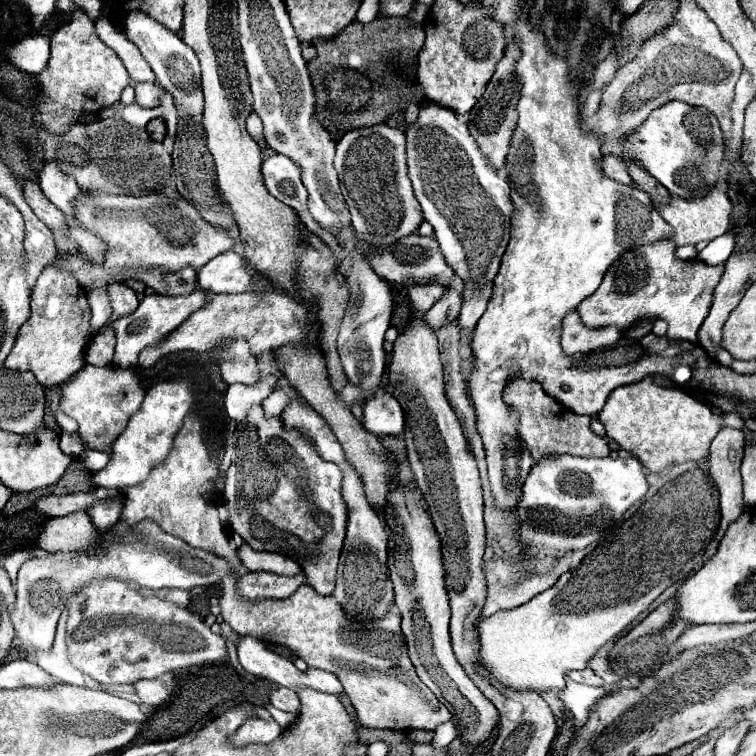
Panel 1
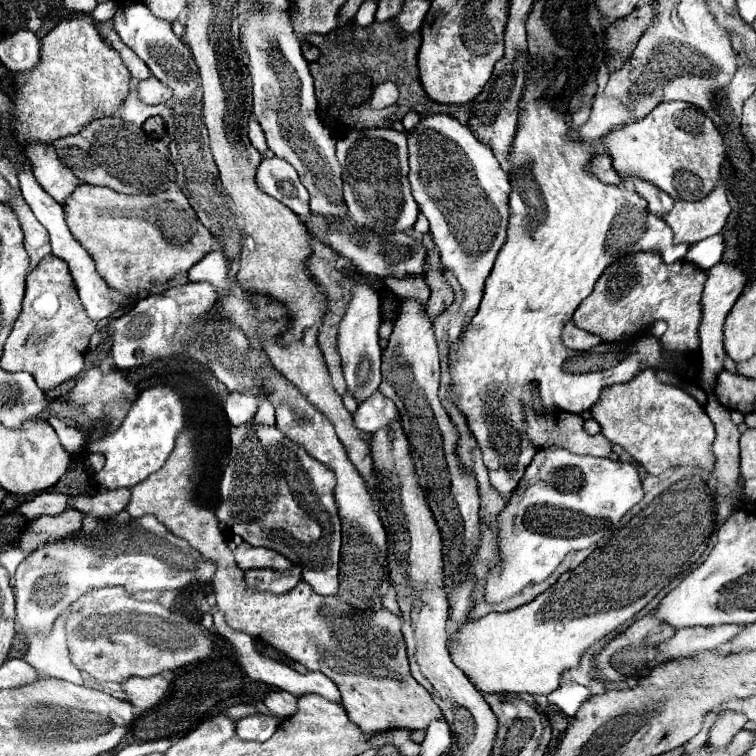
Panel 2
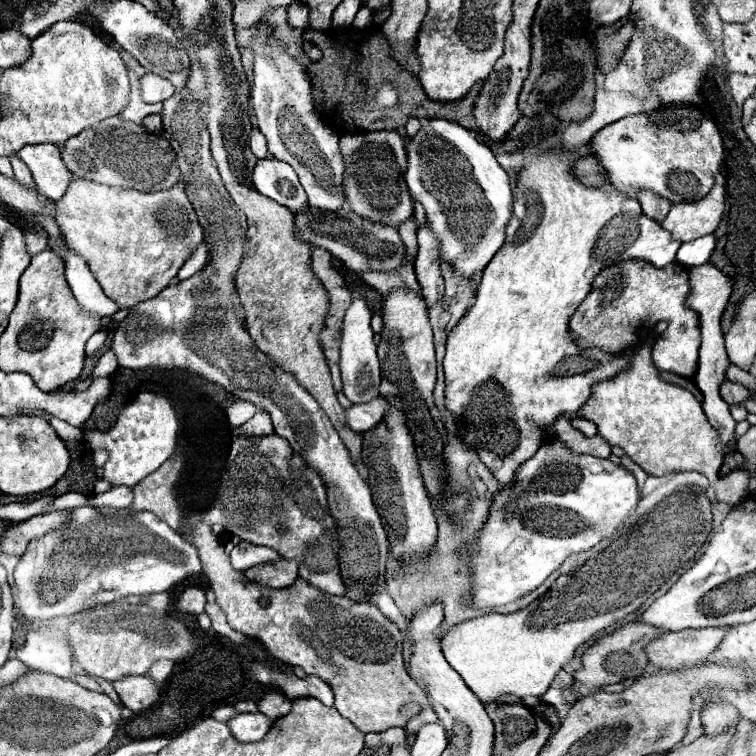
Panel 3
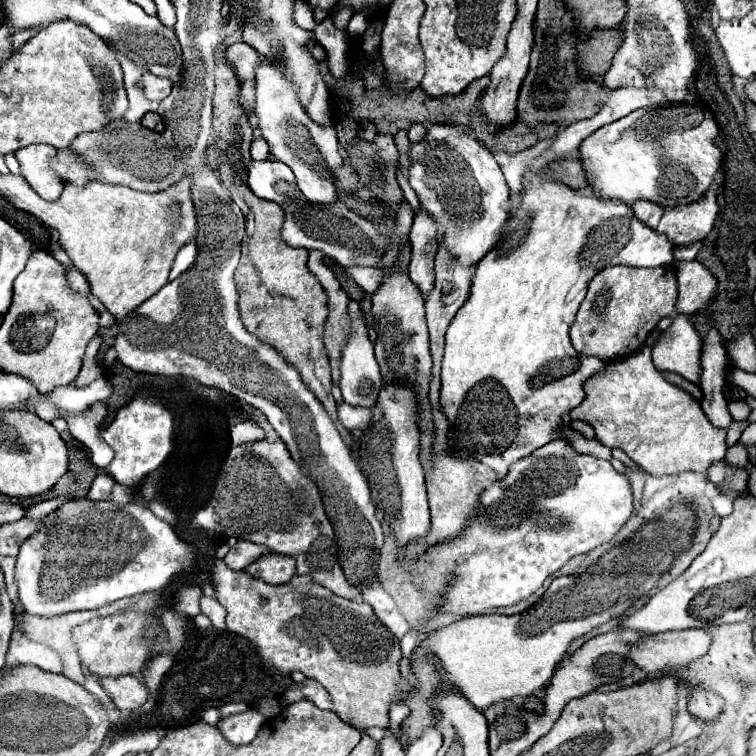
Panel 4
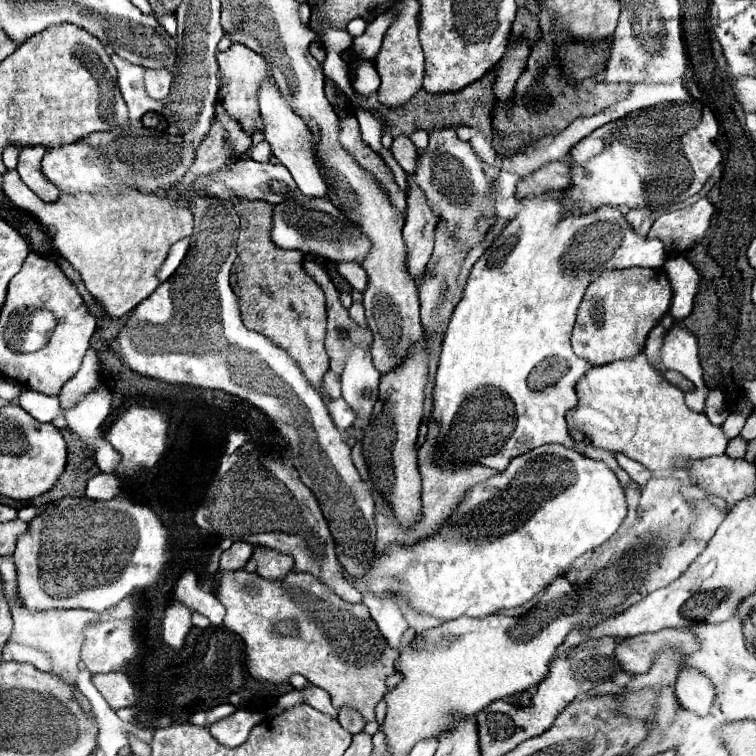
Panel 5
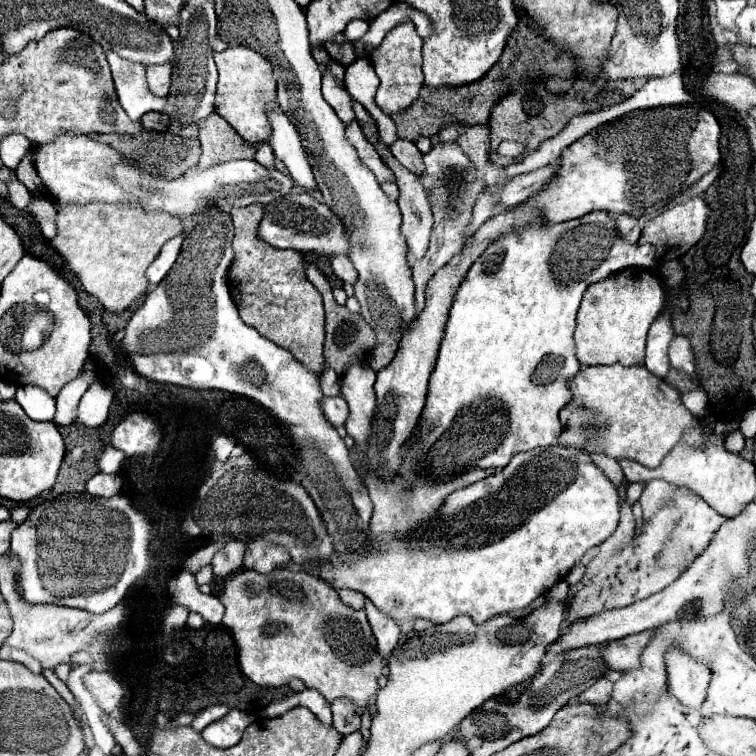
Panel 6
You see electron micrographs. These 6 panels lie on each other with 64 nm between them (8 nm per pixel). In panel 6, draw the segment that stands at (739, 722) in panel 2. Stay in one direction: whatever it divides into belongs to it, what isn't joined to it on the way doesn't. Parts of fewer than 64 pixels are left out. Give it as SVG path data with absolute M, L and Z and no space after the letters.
M672 648L666 654L668 690L688 708L700 708L706 700L710 670L686 652Z

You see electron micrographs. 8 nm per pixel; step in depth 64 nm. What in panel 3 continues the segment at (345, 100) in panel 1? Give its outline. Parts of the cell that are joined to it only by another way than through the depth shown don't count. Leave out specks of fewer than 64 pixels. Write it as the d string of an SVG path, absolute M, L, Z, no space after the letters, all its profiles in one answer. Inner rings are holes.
M342 28L342 30L332 30L332 32L316 32L316 30L304 30L304 40L316 44L322 48L324 56L318 62L312 62L308 68L314 76L314 84L322 92L322 110L320 118L324 120L326 126L336 130L338 134L346 132L356 132L356 130L396 130L398 126L404 126L410 116L416 118L448 118L456 120L468 130L476 130L474 118L470 116L470 110L474 108L474 100L482 88L482 84L476 84L472 92L458 102L444 102L446 106L434 106L438 102L428 100L424 96L424 90L420 88L420 82L414 74L410 74L402 64L398 64L392 58L392 46L384 38L380 28L366 28L366 30L356 30L356 28ZM382 84L394 84L394 88L400 94L400 102L394 108L382 108L374 104L374 94Z

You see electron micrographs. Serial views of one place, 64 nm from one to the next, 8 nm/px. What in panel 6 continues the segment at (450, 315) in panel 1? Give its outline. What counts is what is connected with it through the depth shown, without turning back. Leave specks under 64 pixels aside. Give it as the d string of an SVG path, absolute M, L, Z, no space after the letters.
M364 126L362 130L364 130L366 138L370 138L370 142L376 144L376 152L380 154L380 158L388 164L388 168L390 168L390 170L394 172L394 176L396 176L396 182L398 182L398 188L400 188L398 206L400 206L402 220L404 220L404 222L402 222L402 234L404 234L406 244L408 244L408 262L410 262L410 266L412 266L416 260L420 260L420 258L426 254L428 244L430 244L430 230L432 230L432 224L434 224L434 216L432 216L432 208L430 208L430 202L428 202L428 194L426 194L424 186L420 184L420 178L418 178L416 174L412 174L410 170L406 170L406 168L392 156L390 148L382 144L382 140L380 140L378 134L376 134L376 128Z

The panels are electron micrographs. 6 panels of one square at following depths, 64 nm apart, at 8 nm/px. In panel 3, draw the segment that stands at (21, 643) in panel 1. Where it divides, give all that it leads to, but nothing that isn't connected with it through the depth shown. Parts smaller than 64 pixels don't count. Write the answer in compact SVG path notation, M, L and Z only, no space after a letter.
M90 506L76 508L70 512L72 512L72 520L68 522L68 526L60 530L52 530L38 540L32 540L14 570L14 582L18 590L16 610L18 610L18 616L24 618L26 622L42 622L54 616L76 614L76 612L88 610L92 604L112 602L132 594L166 592L166 590L172 590L176 584L184 582L186 578L202 574L196 548L192 548L188 540L176 534L168 524L158 520L152 512L134 514L128 508L98 510Z

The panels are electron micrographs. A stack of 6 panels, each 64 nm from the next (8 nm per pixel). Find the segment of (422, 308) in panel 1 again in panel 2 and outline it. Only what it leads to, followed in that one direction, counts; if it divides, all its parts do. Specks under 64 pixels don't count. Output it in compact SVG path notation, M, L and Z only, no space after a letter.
M390 278L390 280L384 280L386 288L396 292L400 298L414 298L418 300L420 304L426 304L428 302L428 296L430 296L430 288L424 280L420 278L404 278L404 280L398 280L398 278Z

